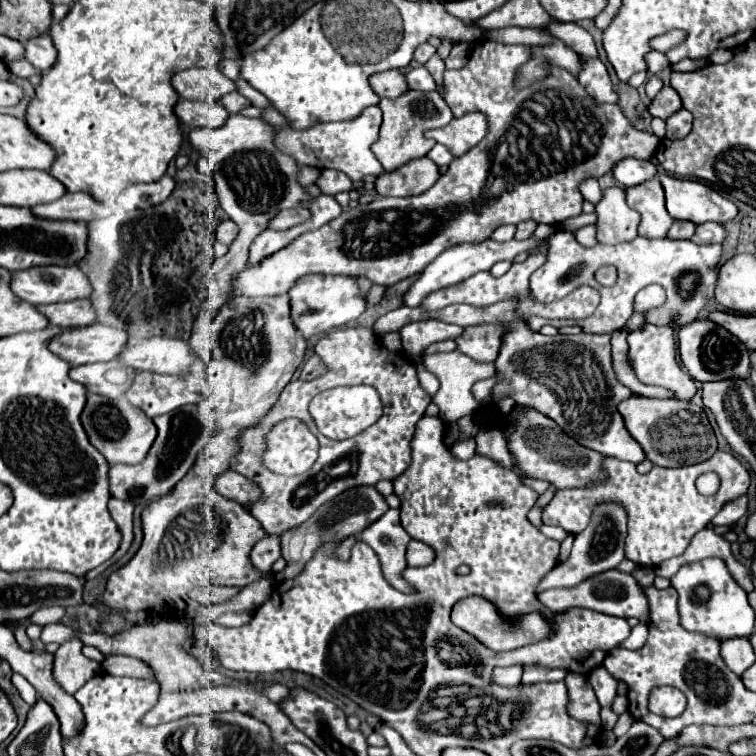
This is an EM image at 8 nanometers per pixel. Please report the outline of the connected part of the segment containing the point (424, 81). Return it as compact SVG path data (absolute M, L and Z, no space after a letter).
M416 67L412 71L406 73L408 85L410 89L418 89L418 91L436 91L436 81L434 77L428 73L426 67Z

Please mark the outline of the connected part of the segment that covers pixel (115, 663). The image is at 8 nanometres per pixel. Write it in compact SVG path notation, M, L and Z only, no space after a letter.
M126 655L106 657L102 669L114 676L140 677L140 679L156 679L154 671L140 659Z

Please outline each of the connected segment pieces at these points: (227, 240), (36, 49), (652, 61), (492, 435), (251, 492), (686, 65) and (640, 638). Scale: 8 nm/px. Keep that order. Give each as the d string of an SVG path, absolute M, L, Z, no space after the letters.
M222 221L216 229L216 239L224 245L230 245L238 237L238 225L234 221Z
M40 35L40 39L30 39L26 45L26 59L42 71L48 71L56 63L56 55L58 51L48 35Z
M652 51L652 53L646 57L646 61L648 61L648 71L650 71L652 75L658 75L662 69L668 67L668 59L664 57L664 53L658 53L658 51Z
M500 427L482 429L482 433L476 435L476 453L482 453L485 457L490 457L494 461L512 468L512 458L506 447L504 430Z
M226 471L218 481L216 489L228 499L232 499L242 506L248 506L261 497L261 490L252 479L236 473L236 471Z
M684 59L684 61L678 61L674 67L672 67L672 71L696 71L696 69L700 69L700 67L704 67L708 63L708 59Z
M638 623L632 629L632 633L626 639L626 643L622 643L622 647L626 647L626 649L640 649L646 643L646 637L648 637L648 625L646 623Z

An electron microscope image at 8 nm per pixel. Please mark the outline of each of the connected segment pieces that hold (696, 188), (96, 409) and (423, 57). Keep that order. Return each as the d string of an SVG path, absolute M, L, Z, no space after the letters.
M660 173L658 179L666 191L666 209L674 219L700 225L706 221L728 223L738 215L738 207L732 201L700 181L678 179L666 173Z
M88 395L88 403L82 411L82 425L88 433L90 443L108 459L110 465L112 463L126 463L126 465L140 463L146 457L156 437L156 427L152 419L148 419L144 411L134 407L126 397L108 399L102 395Z
M422 43L422 45L418 45L416 51L414 51L414 59L424 65L434 53L436 53L436 49L434 49L430 43Z

